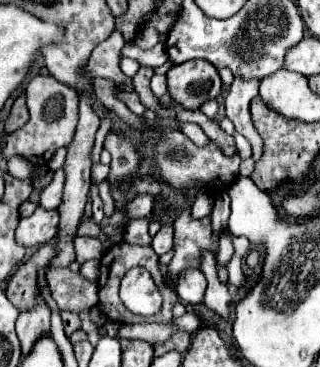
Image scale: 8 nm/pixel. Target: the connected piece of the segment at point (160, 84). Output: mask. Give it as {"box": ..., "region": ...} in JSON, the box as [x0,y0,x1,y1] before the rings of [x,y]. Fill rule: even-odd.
{"box":[151,75,167,97],"region":[[[153,75],[153,79],[151,79],[151,91],[153,91],[155,97],[163,97],[167,93],[165,75]]]}

